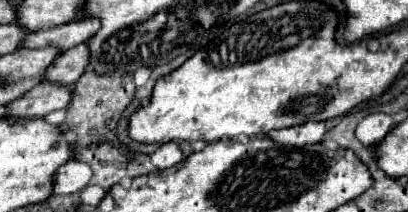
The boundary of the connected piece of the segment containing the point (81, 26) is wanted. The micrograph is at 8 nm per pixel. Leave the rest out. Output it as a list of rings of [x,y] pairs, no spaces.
[[[84,19],[84,21],[72,21],[64,23],[60,27],[54,27],[50,31],[38,31],[26,35],[20,47],[26,49],[38,49],[38,47],[56,47],[60,51],[66,51],[70,47],[76,47],[80,43],[86,43],[86,39],[98,31],[100,21],[94,19]]]

